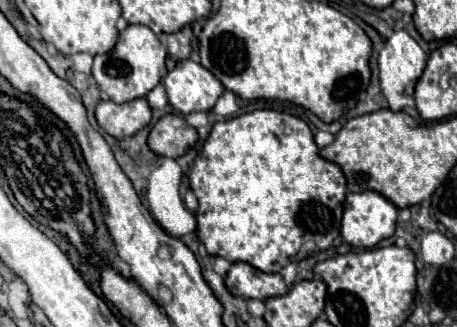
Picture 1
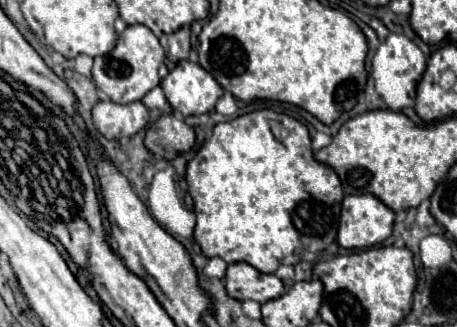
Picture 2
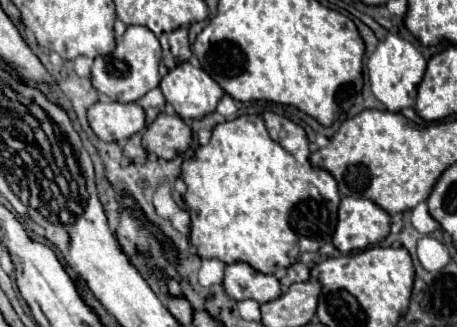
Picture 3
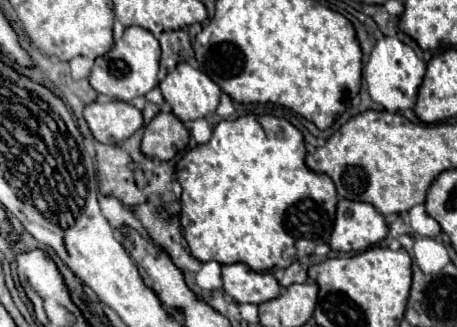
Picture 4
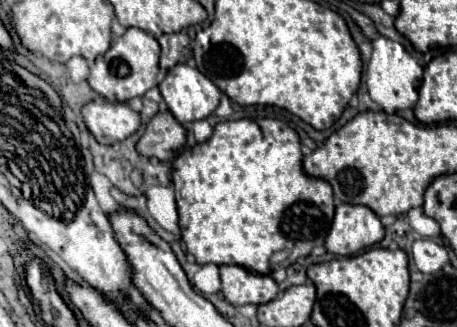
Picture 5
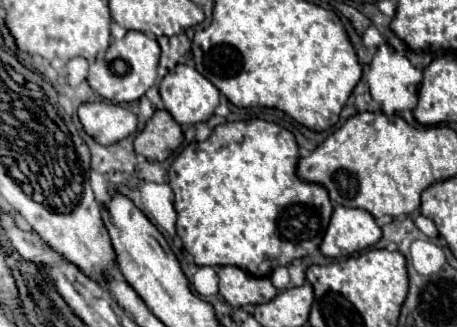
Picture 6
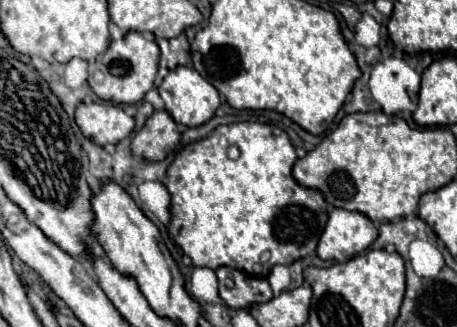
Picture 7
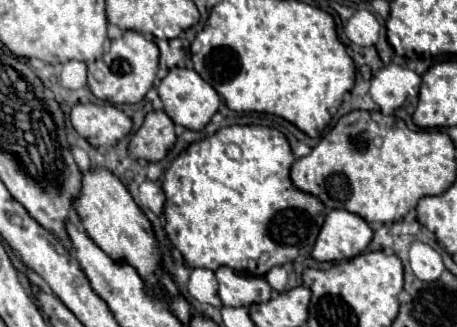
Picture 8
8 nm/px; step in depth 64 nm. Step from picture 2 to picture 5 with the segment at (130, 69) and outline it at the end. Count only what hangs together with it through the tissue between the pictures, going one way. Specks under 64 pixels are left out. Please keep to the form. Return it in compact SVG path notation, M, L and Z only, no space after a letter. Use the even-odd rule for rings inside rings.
M128 28L124 36L112 42L110 50L104 54L104 62L108 70L92 72L88 76L88 84L92 90L108 98L110 102L128 102L136 96L144 96L146 90L156 86L158 74L158 58L160 58L160 44L148 32L140 32L140 28Z

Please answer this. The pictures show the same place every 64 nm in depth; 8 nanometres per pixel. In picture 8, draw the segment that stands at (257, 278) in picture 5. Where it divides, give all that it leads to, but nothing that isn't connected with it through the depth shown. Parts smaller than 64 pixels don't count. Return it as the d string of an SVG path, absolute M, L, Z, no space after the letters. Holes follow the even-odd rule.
M228 266L216 270L218 296L224 306L250 306L256 302L268 302L272 288L262 276L244 276Z

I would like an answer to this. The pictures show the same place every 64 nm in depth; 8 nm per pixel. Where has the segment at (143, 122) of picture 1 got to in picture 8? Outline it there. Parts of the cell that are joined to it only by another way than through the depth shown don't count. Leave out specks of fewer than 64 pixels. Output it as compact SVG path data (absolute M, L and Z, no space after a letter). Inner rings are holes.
M76 104L70 112L74 130L94 148L116 146L132 128L132 120L112 104Z

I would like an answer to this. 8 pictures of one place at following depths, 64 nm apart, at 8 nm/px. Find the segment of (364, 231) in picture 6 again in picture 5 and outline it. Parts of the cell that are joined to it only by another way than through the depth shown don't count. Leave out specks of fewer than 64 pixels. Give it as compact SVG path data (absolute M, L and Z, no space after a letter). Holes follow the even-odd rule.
M340 204L326 236L326 250L336 256L352 256L384 238L380 218L366 206Z

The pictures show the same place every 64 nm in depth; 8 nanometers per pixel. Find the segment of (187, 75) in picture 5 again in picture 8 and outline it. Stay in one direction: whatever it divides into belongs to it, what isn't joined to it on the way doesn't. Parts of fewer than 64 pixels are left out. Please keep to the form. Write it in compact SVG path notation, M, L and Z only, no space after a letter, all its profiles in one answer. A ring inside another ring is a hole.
M172 68L168 76L160 80L158 94L164 102L164 112L172 118L172 122L188 130L202 130L220 106L220 98L216 90L208 82L204 82L194 70L188 70L188 68Z

